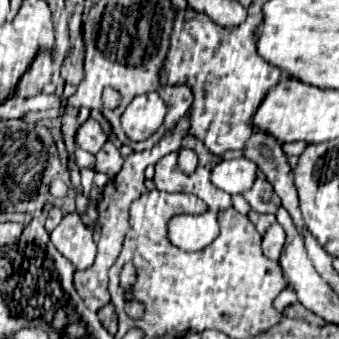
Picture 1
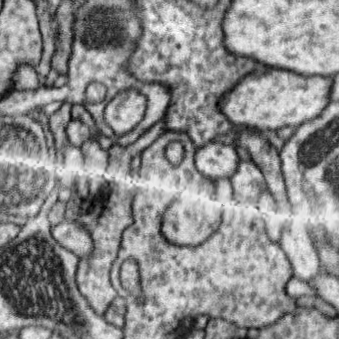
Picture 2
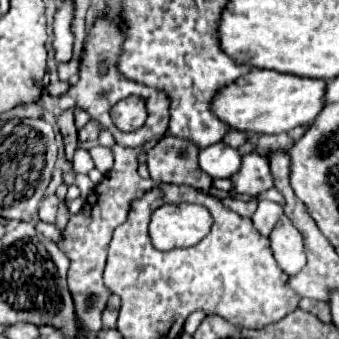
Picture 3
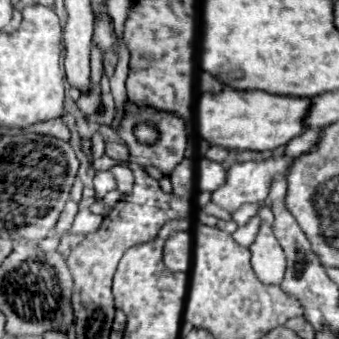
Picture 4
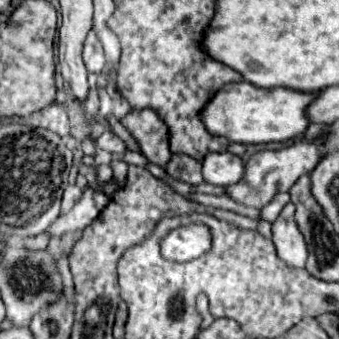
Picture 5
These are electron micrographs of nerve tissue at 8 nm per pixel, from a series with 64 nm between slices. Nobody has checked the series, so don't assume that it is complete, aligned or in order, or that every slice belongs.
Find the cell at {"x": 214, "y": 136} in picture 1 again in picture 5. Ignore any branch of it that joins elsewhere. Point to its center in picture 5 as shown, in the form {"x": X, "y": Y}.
{"x": 160, "y": 23}

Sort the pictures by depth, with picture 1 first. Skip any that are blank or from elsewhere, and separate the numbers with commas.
1, 2, 3, 4, 5

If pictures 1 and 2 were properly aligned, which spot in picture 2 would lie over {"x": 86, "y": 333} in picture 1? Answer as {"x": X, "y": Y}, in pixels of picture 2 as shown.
{"x": 93, "y": 328}

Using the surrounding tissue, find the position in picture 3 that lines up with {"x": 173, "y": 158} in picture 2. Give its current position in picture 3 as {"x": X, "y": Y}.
{"x": 180, "y": 159}

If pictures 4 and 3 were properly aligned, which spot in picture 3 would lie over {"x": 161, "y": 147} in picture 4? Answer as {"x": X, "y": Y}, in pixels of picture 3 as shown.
{"x": 141, "y": 128}

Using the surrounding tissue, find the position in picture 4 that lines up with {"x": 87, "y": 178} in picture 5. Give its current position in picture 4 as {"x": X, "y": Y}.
{"x": 95, "y": 187}

